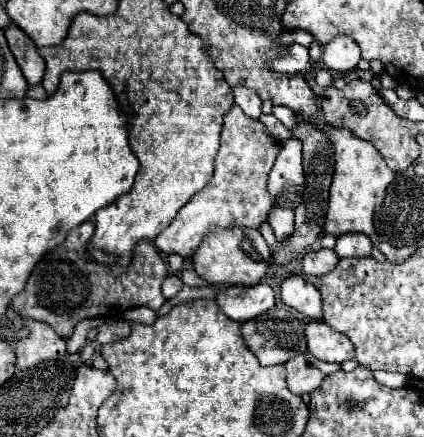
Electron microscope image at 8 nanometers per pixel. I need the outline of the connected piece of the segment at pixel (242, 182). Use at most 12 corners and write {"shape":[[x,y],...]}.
{"shape":[[234,104],[216,172],[156,238],[190,258],[210,226],[260,228],[280,144]]}

